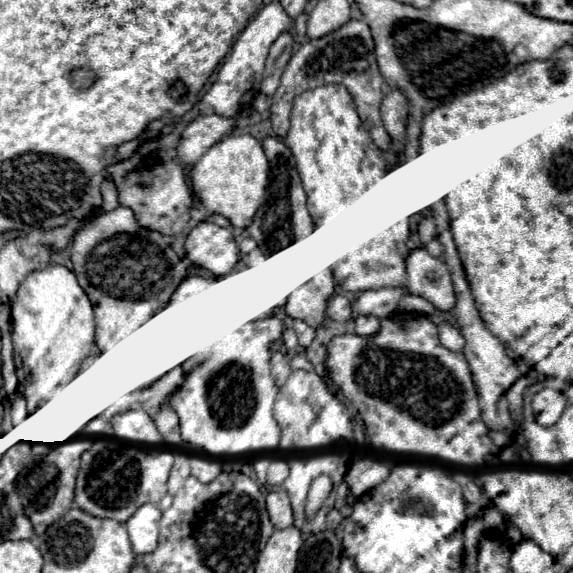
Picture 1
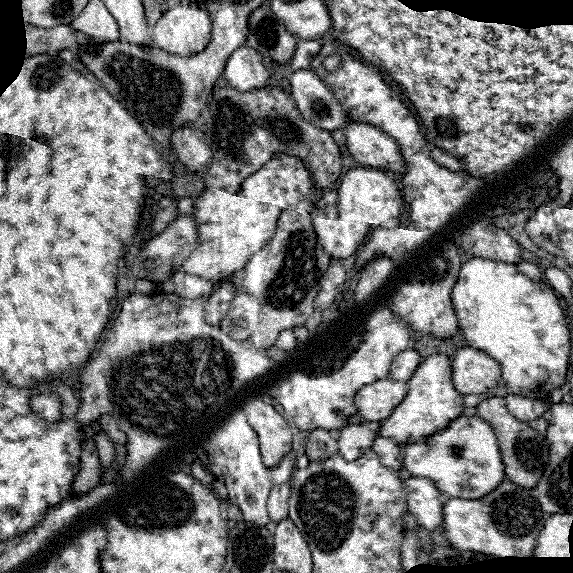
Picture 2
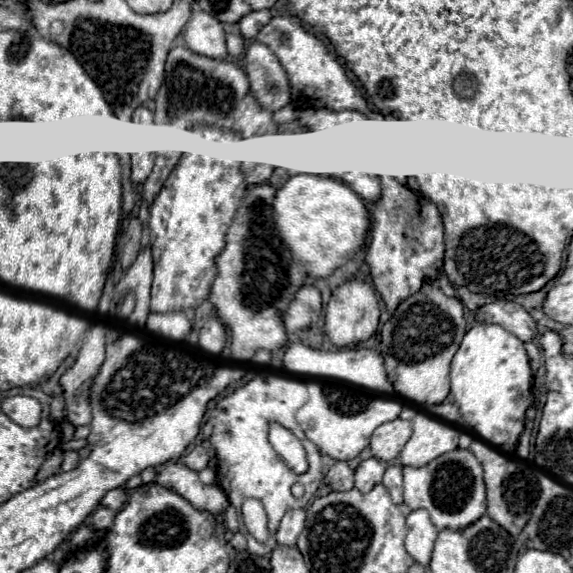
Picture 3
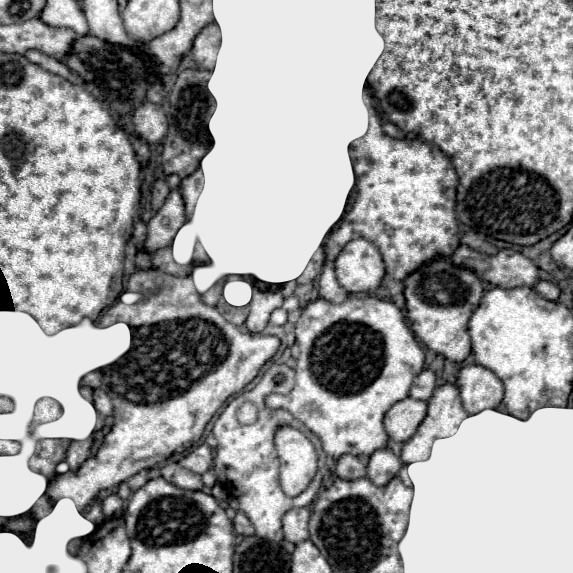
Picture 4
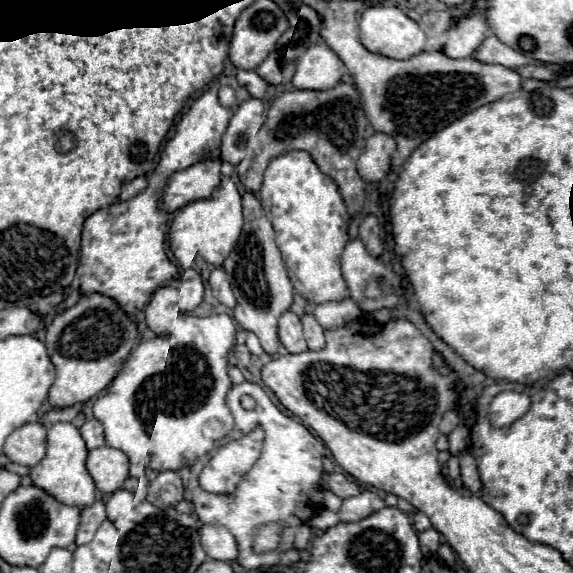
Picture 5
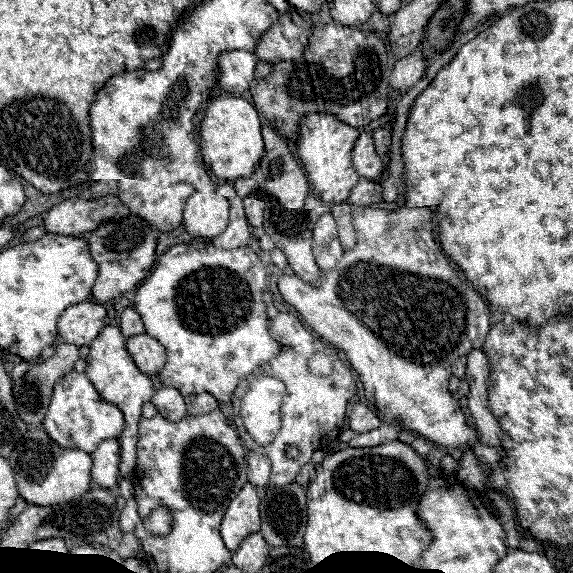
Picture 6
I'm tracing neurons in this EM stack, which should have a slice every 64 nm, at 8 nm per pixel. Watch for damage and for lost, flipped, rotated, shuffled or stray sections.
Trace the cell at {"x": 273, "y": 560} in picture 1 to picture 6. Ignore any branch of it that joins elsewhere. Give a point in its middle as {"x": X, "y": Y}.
{"x": 242, "y": 517}

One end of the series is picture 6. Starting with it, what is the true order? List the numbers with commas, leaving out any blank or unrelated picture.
6, 4, 2, 5, 3, 1

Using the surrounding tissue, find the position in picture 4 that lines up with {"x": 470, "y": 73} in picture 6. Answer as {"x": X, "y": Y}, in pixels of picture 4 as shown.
{"x": 77, "y": 122}

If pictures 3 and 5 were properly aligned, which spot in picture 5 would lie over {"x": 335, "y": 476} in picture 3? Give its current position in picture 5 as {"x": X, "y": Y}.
{"x": 170, "y": 485}

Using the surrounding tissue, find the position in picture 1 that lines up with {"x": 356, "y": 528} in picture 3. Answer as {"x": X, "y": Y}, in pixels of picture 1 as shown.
{"x": 211, "y": 523}

